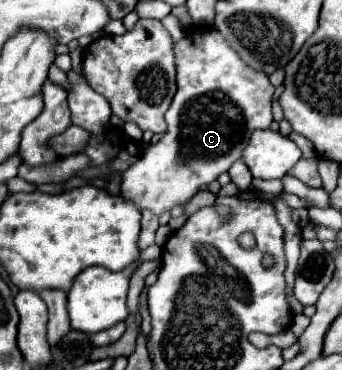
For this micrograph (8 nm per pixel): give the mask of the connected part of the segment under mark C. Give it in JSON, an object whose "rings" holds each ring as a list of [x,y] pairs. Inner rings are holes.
{"rings":[[[193,29],[185,39],[187,47],[181,49],[175,43],[177,59],[177,93],[171,107],[165,113],[167,131],[165,135],[147,147],[143,157],[129,171],[123,173],[121,197],[135,203],[141,211],[151,211],[157,217],[173,207],[183,207],[201,187],[207,187],[221,173],[241,159],[241,153],[255,129],[267,129],[273,123],[271,115],[271,95],[275,87],[269,83],[265,73],[259,73],[245,65],[239,55],[227,45],[217,29]]]}

